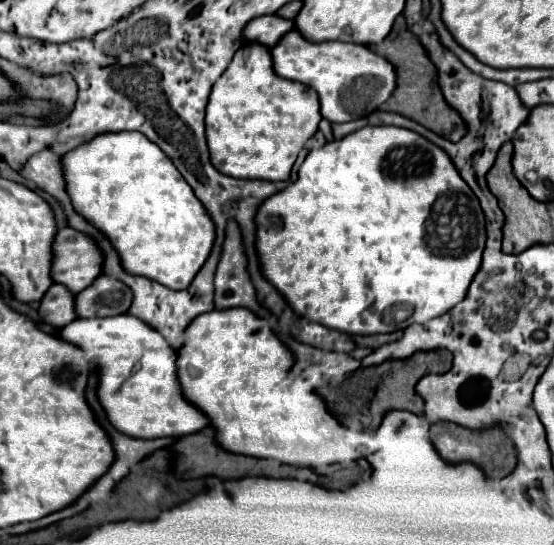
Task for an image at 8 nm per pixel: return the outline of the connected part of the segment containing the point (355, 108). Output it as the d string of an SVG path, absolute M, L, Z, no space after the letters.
M297 30L287 32L271 50L275 72L287 80L311 86L319 94L320 111L329 122L351 122L373 114L389 100L397 86L397 74L387 58L363 44L353 42L309 42Z

